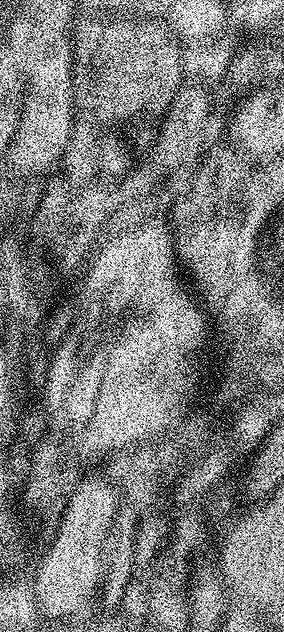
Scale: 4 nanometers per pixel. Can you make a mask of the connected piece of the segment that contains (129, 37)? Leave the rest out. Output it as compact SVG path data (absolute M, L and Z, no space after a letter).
M146 17L80 18L73 27L71 94L76 108L96 124L124 123L162 116L185 83L185 51L174 31L165 23Z

